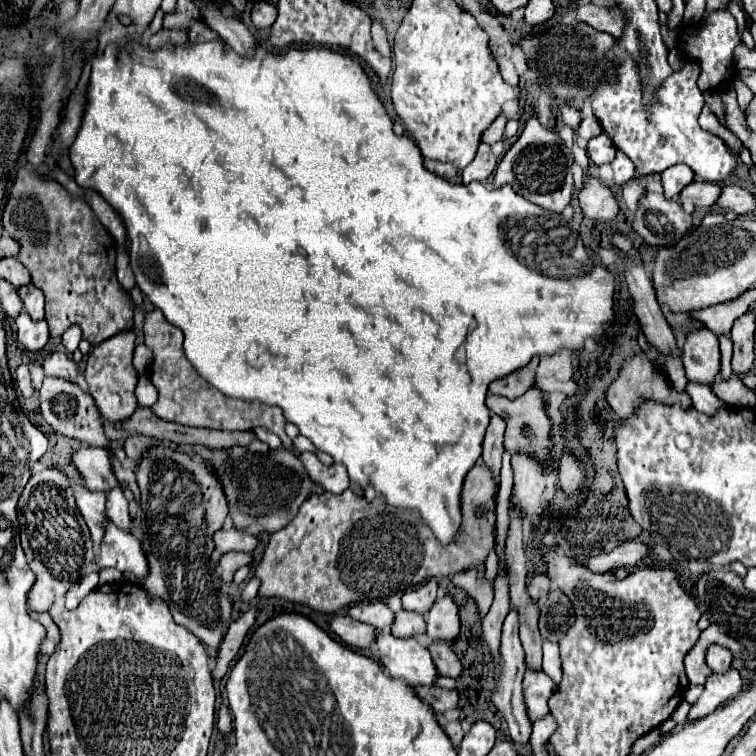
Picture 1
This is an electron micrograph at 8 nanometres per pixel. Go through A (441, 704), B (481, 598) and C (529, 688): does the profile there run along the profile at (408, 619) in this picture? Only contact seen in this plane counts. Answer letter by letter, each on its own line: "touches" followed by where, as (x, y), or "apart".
A: apart
B: apart
C: apart

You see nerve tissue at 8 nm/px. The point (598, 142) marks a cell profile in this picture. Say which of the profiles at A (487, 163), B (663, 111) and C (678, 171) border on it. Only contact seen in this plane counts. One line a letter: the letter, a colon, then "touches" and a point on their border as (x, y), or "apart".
A: apart
B: touches (611, 140)
C: apart

